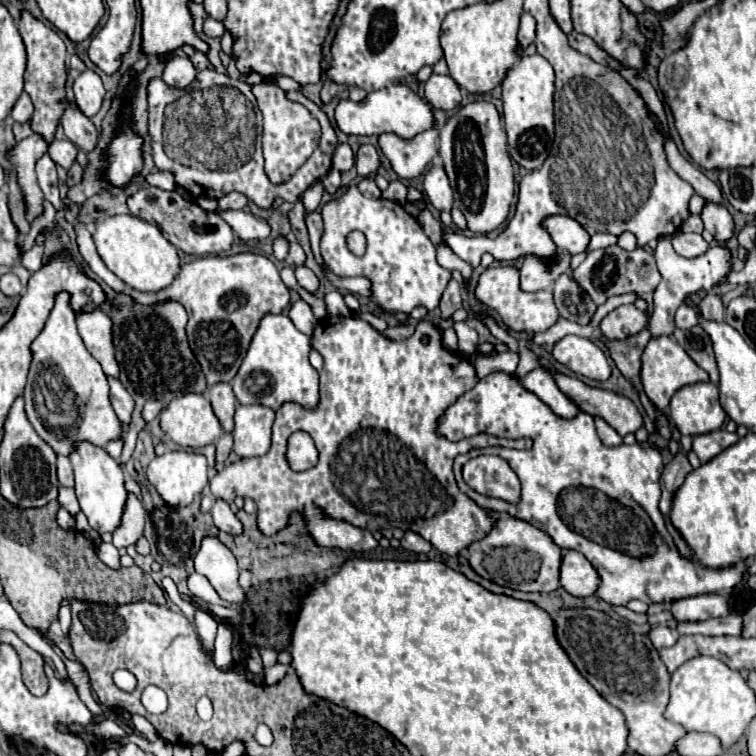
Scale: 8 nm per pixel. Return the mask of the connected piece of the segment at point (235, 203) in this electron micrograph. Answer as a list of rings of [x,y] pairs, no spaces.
[[[228,193],[222,199],[218,199],[218,209],[242,209],[246,207],[246,195],[242,193]]]

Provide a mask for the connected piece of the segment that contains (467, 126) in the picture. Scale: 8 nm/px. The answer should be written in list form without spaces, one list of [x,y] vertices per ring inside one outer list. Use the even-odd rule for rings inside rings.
[[[488,101],[458,107],[440,129],[438,155],[454,191],[454,205],[464,213],[468,229],[488,233],[504,223],[514,197],[514,175],[506,149],[506,131],[496,107]]]

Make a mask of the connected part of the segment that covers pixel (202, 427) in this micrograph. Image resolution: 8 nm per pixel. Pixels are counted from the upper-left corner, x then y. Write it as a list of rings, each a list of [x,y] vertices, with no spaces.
[[[186,393],[172,399],[158,415],[160,429],[182,447],[204,447],[222,433],[212,405],[202,393]]]

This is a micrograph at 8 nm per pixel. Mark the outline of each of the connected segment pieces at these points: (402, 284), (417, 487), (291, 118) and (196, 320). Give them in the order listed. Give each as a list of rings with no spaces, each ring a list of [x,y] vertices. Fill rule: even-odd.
[[[348,187],[340,197],[330,199],[322,207],[322,217],[324,233],[320,251],[334,275],[368,277],[372,281],[372,299],[384,311],[410,313],[418,305],[430,311],[438,307],[442,291],[450,281],[450,271],[436,263],[436,249],[432,241],[422,231],[418,219],[400,203],[388,199],[366,199],[358,187]],[[352,231],[362,231],[366,235],[368,243],[362,257],[354,255],[346,245],[346,237]]]
[[[326,315],[318,321],[314,329],[312,347],[324,357],[324,369],[320,371],[318,405],[314,409],[308,409],[294,401],[284,403],[276,411],[270,451],[262,457],[240,459],[230,465],[224,465],[210,479],[210,489],[214,497],[220,497],[224,501],[234,501],[234,497],[238,495],[244,499],[256,499],[260,533],[266,537],[272,537],[284,527],[288,527],[290,515],[302,515],[306,503],[314,503],[324,511],[326,517],[346,521],[368,531],[396,527],[400,527],[402,531],[414,531],[446,555],[458,555],[472,541],[482,539],[492,529],[494,517],[480,509],[472,499],[464,497],[464,493],[460,493],[460,489],[456,487],[454,477],[450,483],[454,457],[460,453],[468,453],[474,447],[482,449],[492,445],[510,449],[530,449],[532,441],[500,439],[488,433],[480,433],[470,439],[450,443],[436,435],[436,421],[444,413],[444,409],[478,383],[474,367],[458,353],[444,349],[442,337],[430,321],[420,321],[412,337],[404,341],[390,341],[360,317]],[[422,337],[428,337],[428,343],[422,343]],[[294,431],[308,433],[314,439],[314,445],[320,453],[320,463],[300,473],[292,471],[286,459],[286,441]]]
[[[260,83],[252,87],[254,97],[258,99],[258,107],[264,117],[264,159],[266,173],[272,183],[286,181],[318,147],[320,125],[311,113],[302,105],[286,98],[286,92],[272,83]]]
[[[82,221],[74,223],[78,251],[88,263],[88,267],[114,291],[128,293],[134,301],[142,305],[154,305],[166,299],[174,299],[184,305],[188,313],[186,335],[192,353],[196,355],[202,373],[206,375],[208,387],[216,383],[230,383],[238,373],[238,367],[248,351],[250,339],[258,327],[258,321],[264,313],[282,313],[290,303],[288,287],[282,283],[276,265],[258,253],[236,253],[228,257],[206,255],[198,257],[180,267],[174,283],[158,293],[140,293],[124,285],[98,257],[96,247],[92,245],[92,237],[88,227]]]

